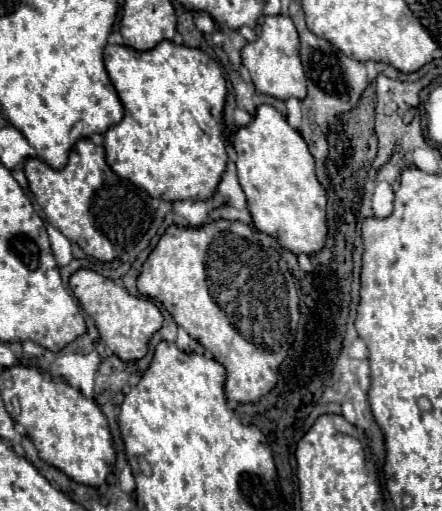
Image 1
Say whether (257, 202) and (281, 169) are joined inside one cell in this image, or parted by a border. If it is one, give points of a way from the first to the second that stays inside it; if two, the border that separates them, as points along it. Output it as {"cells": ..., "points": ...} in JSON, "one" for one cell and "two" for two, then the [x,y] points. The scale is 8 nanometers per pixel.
{"cells":"one","points":[[282,195]]}

